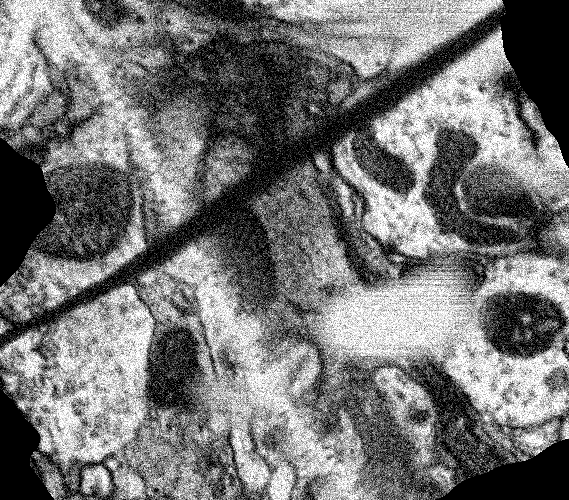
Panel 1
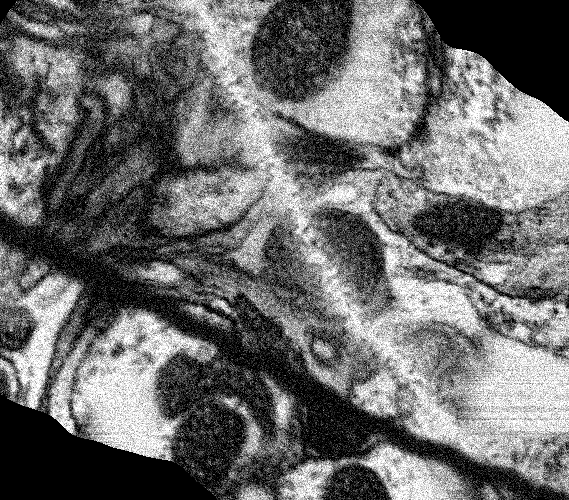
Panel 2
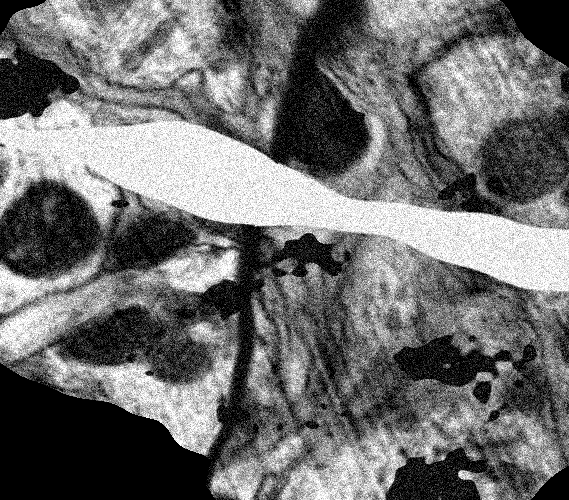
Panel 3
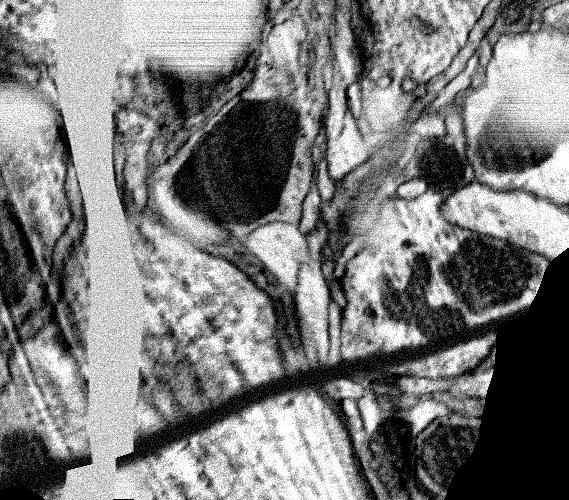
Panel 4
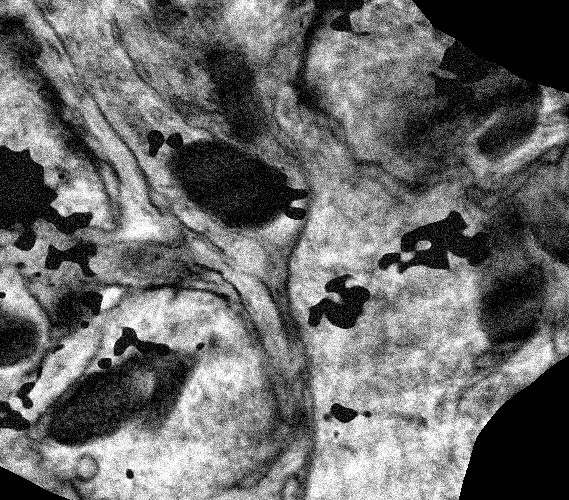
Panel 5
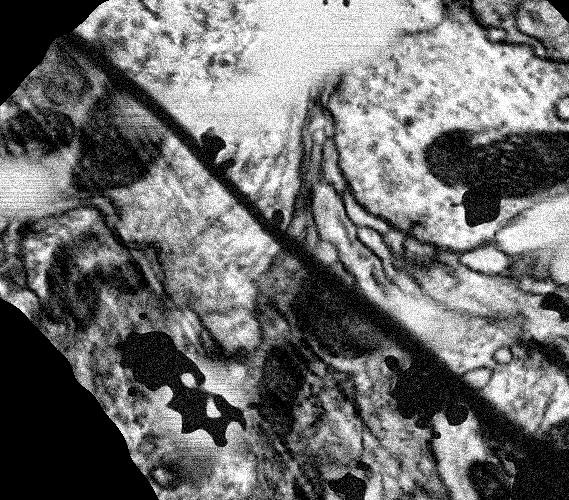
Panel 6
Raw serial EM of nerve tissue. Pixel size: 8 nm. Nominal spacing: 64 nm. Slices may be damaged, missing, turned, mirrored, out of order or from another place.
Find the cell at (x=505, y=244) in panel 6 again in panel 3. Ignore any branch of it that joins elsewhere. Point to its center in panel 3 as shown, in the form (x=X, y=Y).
(x=39, y=326)

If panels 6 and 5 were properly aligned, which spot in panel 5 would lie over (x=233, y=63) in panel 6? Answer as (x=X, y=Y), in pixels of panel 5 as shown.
(x=403, y=423)

